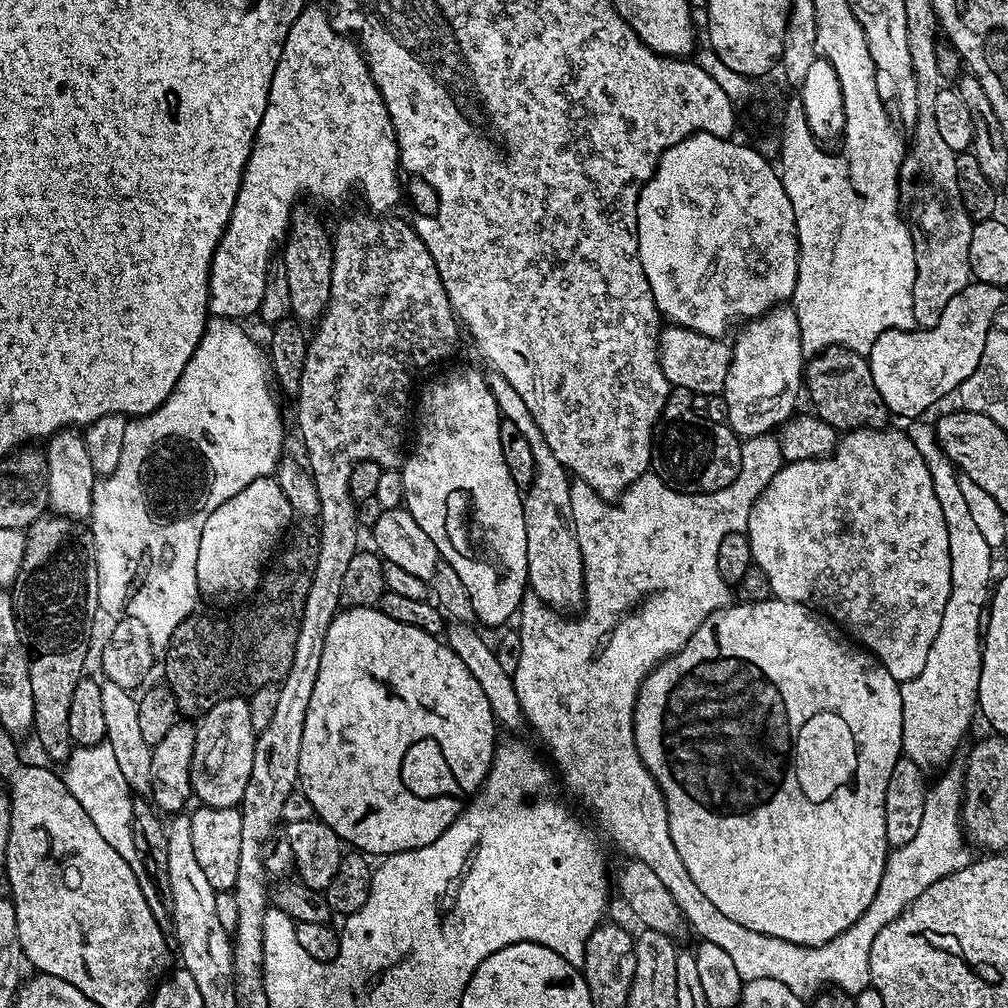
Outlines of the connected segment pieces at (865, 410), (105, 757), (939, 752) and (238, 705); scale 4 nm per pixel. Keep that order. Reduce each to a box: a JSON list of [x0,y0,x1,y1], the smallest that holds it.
[[802,344,889,433],[62,742,142,869],[900,419,994,764],[190,696,256,808]]

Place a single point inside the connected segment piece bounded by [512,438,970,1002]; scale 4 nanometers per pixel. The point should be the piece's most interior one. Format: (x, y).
(651, 578)

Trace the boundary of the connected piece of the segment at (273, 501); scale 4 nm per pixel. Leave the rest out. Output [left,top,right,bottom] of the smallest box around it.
[196,476,294,602]

